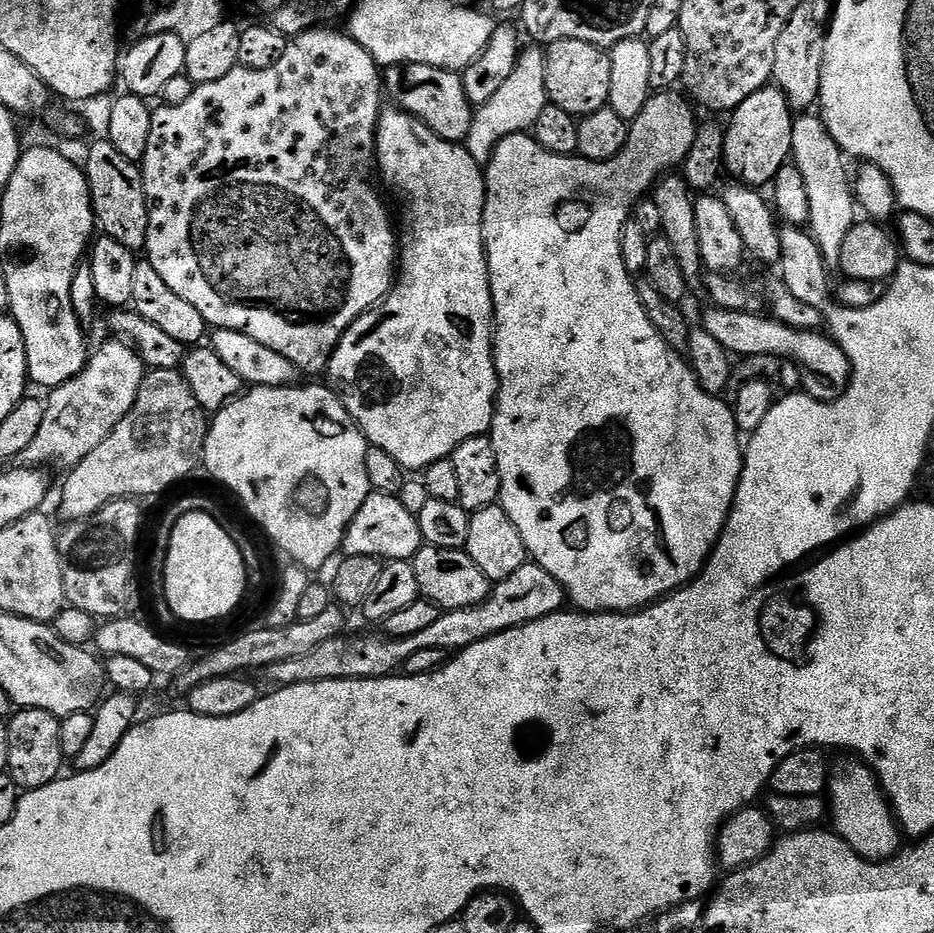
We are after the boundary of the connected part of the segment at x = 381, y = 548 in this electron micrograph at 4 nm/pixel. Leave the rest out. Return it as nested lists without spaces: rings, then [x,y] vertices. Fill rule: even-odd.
[[[372,492],[366,502],[362,502],[358,514],[354,514],[344,534],[342,552],[344,556],[375,556],[381,562],[411,560],[423,544],[416,514],[402,506],[399,496]]]

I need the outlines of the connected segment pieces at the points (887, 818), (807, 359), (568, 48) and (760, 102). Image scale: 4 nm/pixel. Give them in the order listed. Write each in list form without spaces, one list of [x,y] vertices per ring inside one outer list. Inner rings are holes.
[[[863,762],[855,763],[844,764],[837,772],[835,769],[831,773],[826,789],[826,796],[830,801],[830,820],[832,816],[831,827],[836,835],[841,836],[864,860],[891,860],[902,848],[901,829],[892,805],[889,804],[872,769]]]
[[[715,306],[709,309],[700,320],[701,327],[731,355],[739,358],[764,354],[791,360],[800,369],[803,391],[822,402],[837,400],[848,388],[848,382],[852,379],[852,365],[848,363],[844,351],[827,335],[819,331],[792,328],[770,316],[764,317],[764,314],[730,311]]]
[[[562,38],[562,42],[554,42],[543,49],[545,58],[545,93],[547,103],[566,110],[566,114],[583,118],[594,114],[594,110],[608,107],[610,98],[610,58],[603,48],[590,42],[578,42],[578,38]]]
[[[769,86],[750,94],[742,106],[730,114],[732,120],[726,124],[724,137],[724,166],[733,181],[746,184],[750,188],[763,189],[763,184],[771,185],[782,166],[789,163],[793,155],[792,126],[794,109],[788,104],[781,88]]]

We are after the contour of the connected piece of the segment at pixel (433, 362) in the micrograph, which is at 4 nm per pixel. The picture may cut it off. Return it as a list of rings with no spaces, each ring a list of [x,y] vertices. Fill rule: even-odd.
[[[396,106],[385,107],[380,113],[380,120],[376,124],[376,163],[375,167],[378,169],[379,179],[384,179],[383,187],[385,189],[392,188],[392,192],[396,195],[396,200],[400,203],[400,220],[398,216],[398,279],[395,281],[394,287],[379,304],[376,304],[368,312],[364,312],[352,325],[347,328],[342,334],[342,338],[338,342],[338,346],[332,351],[332,357],[328,360],[328,367],[326,369],[326,377],[328,376],[327,383],[330,385],[333,392],[339,396],[341,402],[346,406],[346,410],[352,419],[360,426],[361,432],[364,437],[368,439],[371,447],[378,450],[386,450],[386,454],[390,454],[390,458],[394,458],[394,462],[398,462],[405,470],[422,470],[426,466],[430,466],[439,460],[447,460],[451,457],[452,452],[459,444],[466,442],[466,438],[471,436],[483,436],[492,427],[492,415],[496,413],[496,390],[498,381],[496,378],[496,359],[492,353],[492,342],[494,339],[494,317],[492,314],[492,291],[490,290],[490,274],[488,273],[488,259],[486,258],[486,250],[484,249],[484,193],[486,191],[486,176],[482,171],[482,165],[479,164],[471,157],[469,152],[464,146],[459,143],[452,143],[443,140],[438,134],[430,128],[430,126],[423,124],[419,118],[412,116],[410,113],[401,110]]]

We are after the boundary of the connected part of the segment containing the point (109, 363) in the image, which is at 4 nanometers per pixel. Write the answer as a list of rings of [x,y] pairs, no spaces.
[[[108,338],[97,352],[95,349],[89,355],[77,376],[47,393],[42,426],[38,426],[34,442],[26,446],[23,463],[28,466],[57,464],[63,470],[75,468],[90,450],[98,450],[114,426],[130,414],[145,375],[142,358],[133,348],[122,340]]]

